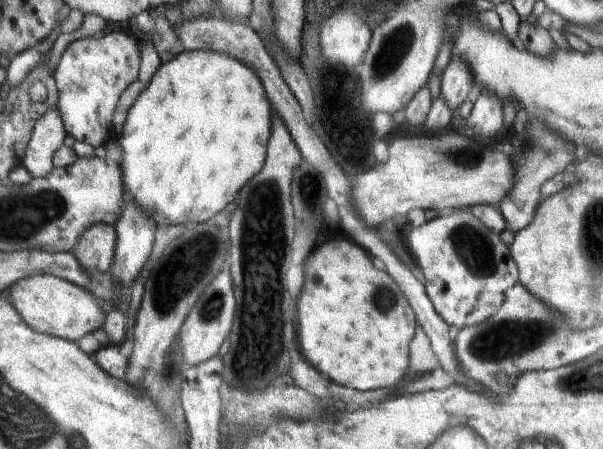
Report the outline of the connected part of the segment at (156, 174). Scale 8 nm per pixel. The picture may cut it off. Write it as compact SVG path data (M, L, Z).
M183 50L175 59L159 66L147 87L128 110L118 142L122 151L119 165L122 171L122 189L131 196L129 203L133 202L142 208L157 227L186 225L187 222L205 224L205 221L213 218L219 211L229 207L229 203L240 192L239 189L245 187L245 183L249 183L265 167L263 163L266 163L267 139L270 139L272 129L271 111L267 103L265 86L249 66L243 65L243 62L238 59L211 50Z

